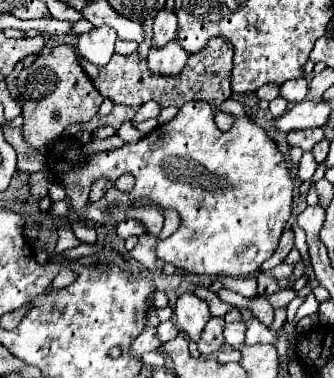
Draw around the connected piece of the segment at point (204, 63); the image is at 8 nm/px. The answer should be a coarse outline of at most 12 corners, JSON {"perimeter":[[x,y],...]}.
{"perimeter":[[213,38],[177,78],[137,54],[81,58],[101,96],[141,106],[219,106],[231,96],[233,48]]}

